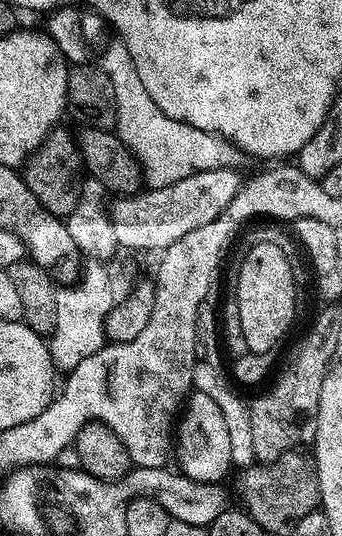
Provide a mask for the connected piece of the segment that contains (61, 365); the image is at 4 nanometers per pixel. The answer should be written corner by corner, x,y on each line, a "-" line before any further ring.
91,270
79,282
56,289
54,330
47,343
54,365
60,371
71,371
85,358
103,348
107,340
104,322
113,306
123,300
123,294
131,288
132,283
132,277
121,272
113,274
109,270

